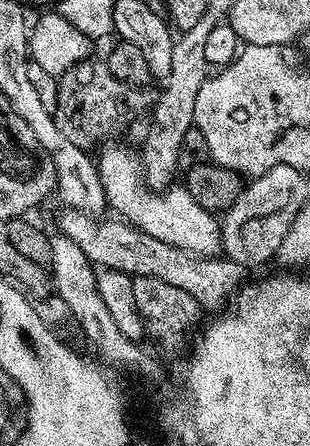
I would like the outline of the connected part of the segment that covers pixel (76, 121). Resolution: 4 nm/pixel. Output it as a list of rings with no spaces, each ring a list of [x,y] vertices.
[[[96,57],[82,60],[58,79],[58,105],[54,112],[58,129],[83,149],[91,149],[95,143],[103,144],[119,127],[128,123],[131,115],[140,110],[151,108],[157,99],[152,89],[137,89],[120,83],[114,73],[110,73],[107,62],[100,63]]]

